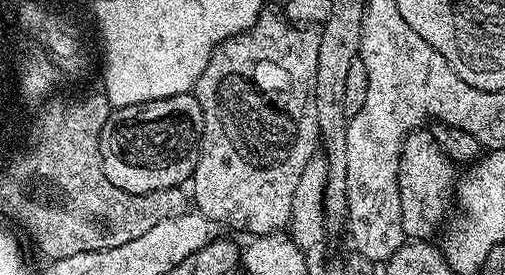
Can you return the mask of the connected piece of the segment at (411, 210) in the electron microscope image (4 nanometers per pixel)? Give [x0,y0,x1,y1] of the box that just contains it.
[398,128,457,239]

